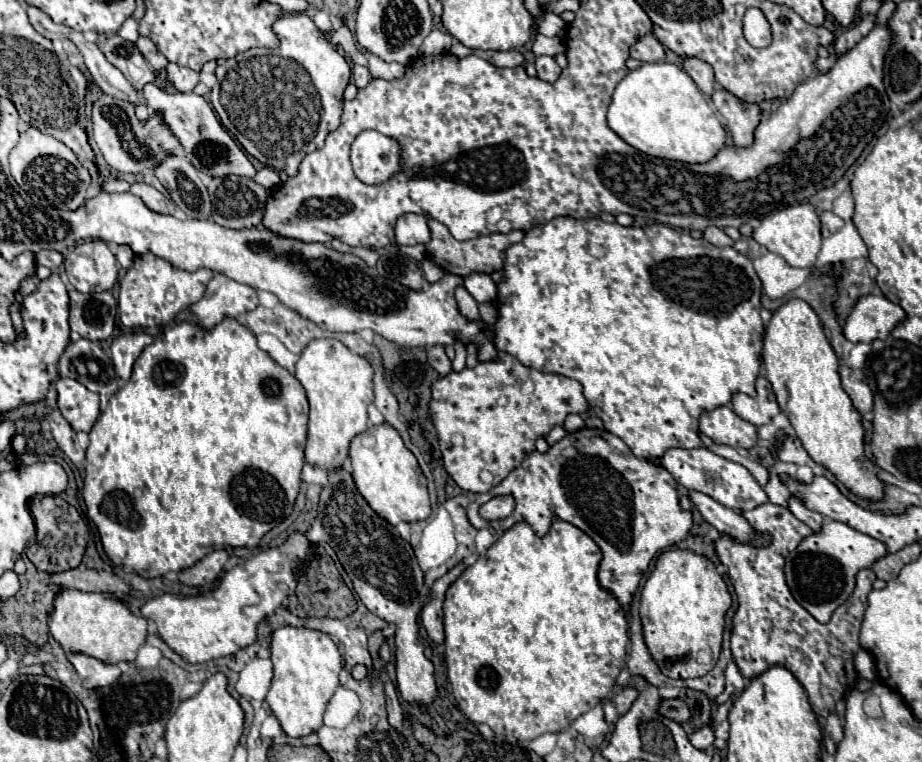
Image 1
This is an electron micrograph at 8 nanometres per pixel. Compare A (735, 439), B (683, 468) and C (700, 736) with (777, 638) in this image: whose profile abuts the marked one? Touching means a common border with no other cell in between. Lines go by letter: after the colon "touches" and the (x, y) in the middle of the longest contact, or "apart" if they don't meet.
A: apart
B: touches (755, 507)
C: apart

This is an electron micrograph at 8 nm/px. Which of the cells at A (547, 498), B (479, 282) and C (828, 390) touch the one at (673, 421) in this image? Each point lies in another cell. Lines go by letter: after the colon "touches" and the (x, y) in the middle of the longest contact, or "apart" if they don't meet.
A: touches (627, 445)
B: touches (497, 293)
C: touches (762, 347)

